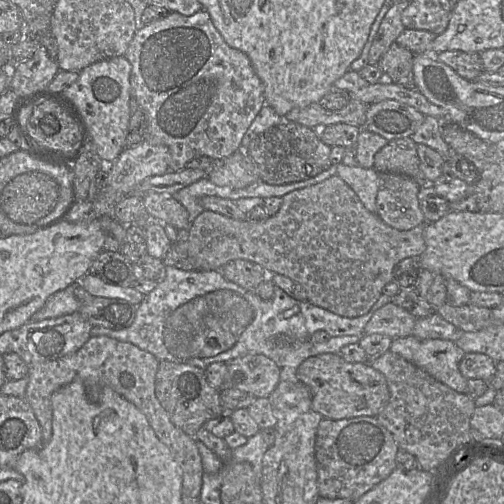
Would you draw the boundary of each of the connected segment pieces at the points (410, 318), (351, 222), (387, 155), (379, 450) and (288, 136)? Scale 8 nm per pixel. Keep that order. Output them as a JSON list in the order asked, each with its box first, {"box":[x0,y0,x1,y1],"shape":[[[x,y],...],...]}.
[{"box":[363,302,417,338],"shape":[[[392,302],[379,308],[366,324],[363,335],[382,334],[390,338],[412,335],[417,318]]]},{"box":[186,175,428,318],"shape":[[[333,175],[315,185],[291,191],[282,197],[279,211],[269,216],[262,222],[252,222],[249,219],[236,220],[222,214],[204,210],[190,224],[186,231],[189,255],[194,258],[195,270],[192,271],[219,271],[226,263],[243,259],[259,264],[267,275],[280,274],[300,284],[307,293],[307,301],[310,304],[326,309],[342,317],[355,318],[365,315],[382,295],[386,284],[394,280],[393,269],[401,260],[420,257],[426,250],[424,230],[428,223],[425,222],[410,230],[397,230],[387,225],[376,213],[369,212],[362,204],[356,193],[337,175]]]},{"box":[373,137,422,182],"shape":[[[411,137],[389,141],[375,154],[373,168],[378,172],[398,173],[422,182],[416,145]]]},{"box":[315,416,398,500],"shape":[[[358,416],[340,420],[323,418],[315,439],[317,485],[320,497],[357,500],[386,479],[397,467],[398,445],[392,433],[376,416]]]},{"box":[246,121,331,185],"shape":[[[293,121],[273,126],[254,138],[246,148],[258,168],[259,179],[269,185],[287,185],[315,177],[327,170],[331,147],[319,137],[319,131]]]}]

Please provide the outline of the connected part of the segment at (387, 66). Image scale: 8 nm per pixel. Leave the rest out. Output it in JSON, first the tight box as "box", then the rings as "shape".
{"box":[377,42,415,89],"shape":[[[394,42],[381,56],[377,65],[390,77],[390,81],[407,89],[415,89],[413,76],[414,56],[410,50]]]}

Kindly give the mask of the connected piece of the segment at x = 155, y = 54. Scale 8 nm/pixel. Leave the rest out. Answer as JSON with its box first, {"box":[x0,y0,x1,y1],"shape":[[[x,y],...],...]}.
{"box":[124,9,265,172],"shape":[[[202,9],[191,16],[182,15],[179,12],[170,12],[166,17],[145,25],[136,31],[124,56],[131,64],[131,96],[145,114],[144,141],[168,148],[170,152],[169,171],[177,172],[185,169],[186,164],[195,157],[208,156],[213,160],[223,160],[236,153],[240,149],[245,133],[265,104],[265,84],[257,74],[251,59],[243,51],[227,44],[206,9]]]}

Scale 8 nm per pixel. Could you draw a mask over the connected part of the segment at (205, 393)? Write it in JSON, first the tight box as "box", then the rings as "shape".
{"box":[155,361,227,438],"shape":[[[159,361],[155,395],[167,411],[172,424],[193,438],[205,422],[227,413],[221,406],[219,390],[208,384],[203,369],[194,366]]]}

